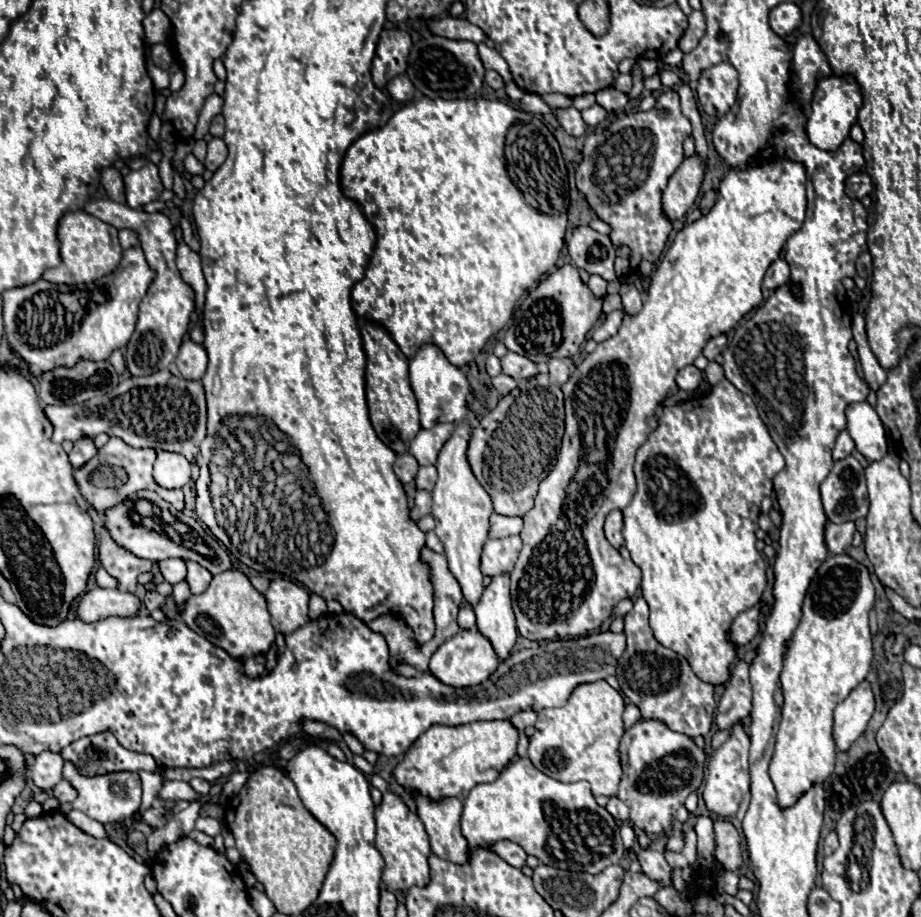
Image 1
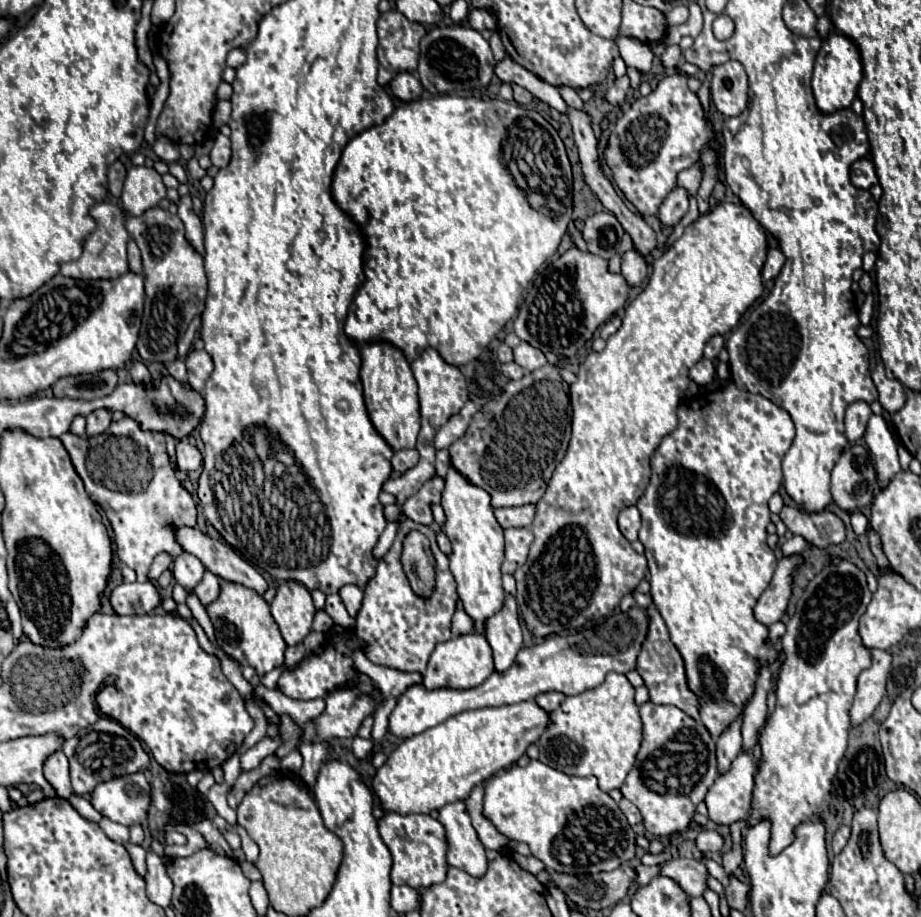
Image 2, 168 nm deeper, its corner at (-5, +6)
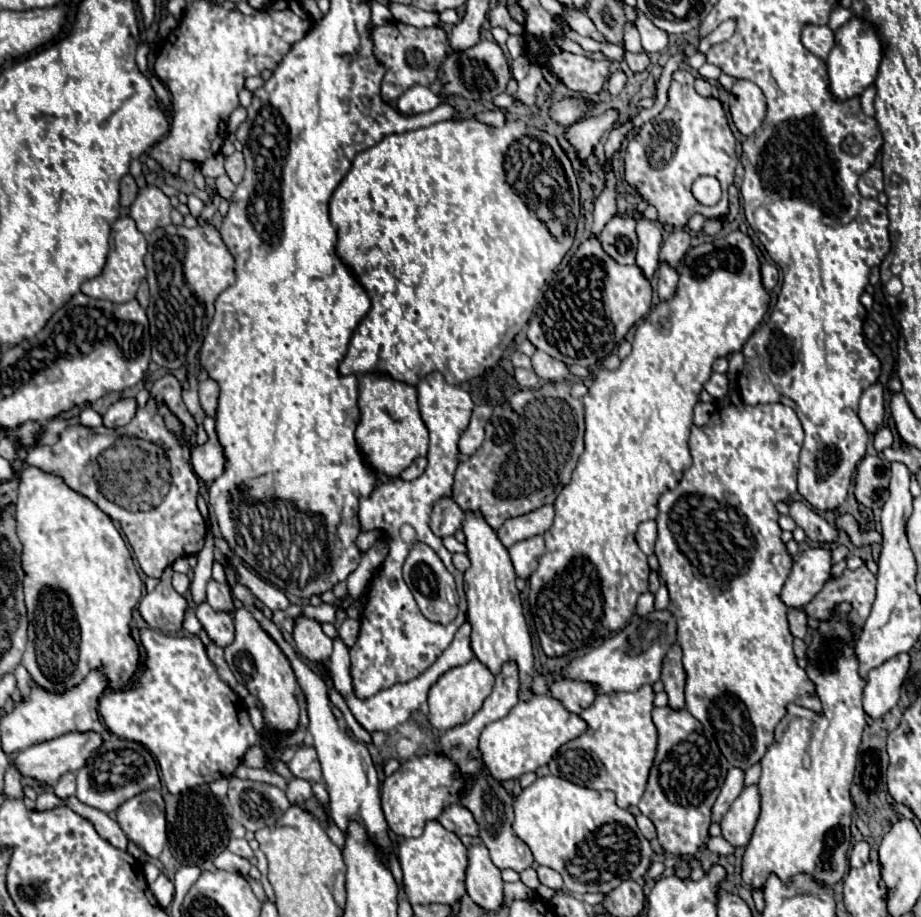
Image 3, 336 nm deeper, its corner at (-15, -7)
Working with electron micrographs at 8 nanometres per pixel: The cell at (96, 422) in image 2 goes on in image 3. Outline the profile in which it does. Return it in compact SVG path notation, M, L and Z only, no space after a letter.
M121 398L115 404L111 404L111 408L105 412L103 426L107 426L107 428L125 426L131 422L135 412L137 412L137 402L133 398Z

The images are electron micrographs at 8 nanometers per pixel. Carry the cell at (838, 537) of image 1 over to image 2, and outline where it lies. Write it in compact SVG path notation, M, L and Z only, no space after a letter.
M785 505L779 515L791 533L805 537L819 549L825 549L831 543L841 543L845 539L843 521L831 511L807 513L799 507Z

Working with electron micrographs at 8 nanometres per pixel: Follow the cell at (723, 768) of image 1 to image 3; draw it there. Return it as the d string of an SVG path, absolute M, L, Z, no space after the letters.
M755 784L747 786L731 804L721 820L723 838L733 846L747 846L759 816L759 790Z

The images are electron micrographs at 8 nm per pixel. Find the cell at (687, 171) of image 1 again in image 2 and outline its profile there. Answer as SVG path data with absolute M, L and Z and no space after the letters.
M677 187L677 191L671 191L665 197L665 203L659 209L659 221L665 227L675 227L687 213L687 207L689 207L689 195L683 187Z

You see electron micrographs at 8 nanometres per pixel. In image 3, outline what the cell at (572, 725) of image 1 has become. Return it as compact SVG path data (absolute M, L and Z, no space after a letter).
M641 686L635 692L597 696L595 702L579 714L587 722L587 730L557 750L549 762L551 774L565 778L577 786L611 790L617 796L619 808L637 804L643 796L657 746L657 730L651 722L651 710L651 686Z

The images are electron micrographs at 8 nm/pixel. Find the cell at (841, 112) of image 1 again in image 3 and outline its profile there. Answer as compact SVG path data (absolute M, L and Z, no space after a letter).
M851 18L845 26L841 26L835 32L835 46L825 60L831 96L839 102L861 96L863 90L873 84L873 80L877 76L879 62L881 62L881 42L879 42L875 26L869 22Z

